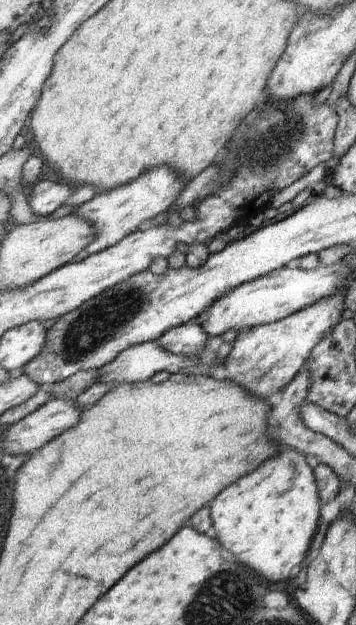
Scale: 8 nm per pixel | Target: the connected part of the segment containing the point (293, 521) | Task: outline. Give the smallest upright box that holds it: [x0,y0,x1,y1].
[209,446,320,582]

